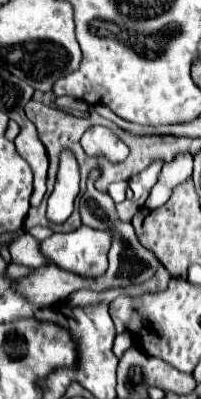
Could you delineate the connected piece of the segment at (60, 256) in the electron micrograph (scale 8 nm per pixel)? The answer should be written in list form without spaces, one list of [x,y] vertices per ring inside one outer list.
[[[81,225],[69,233],[53,233],[43,241],[43,255],[67,271],[99,277],[107,271],[107,251],[111,245],[111,235],[107,231],[97,231]]]

